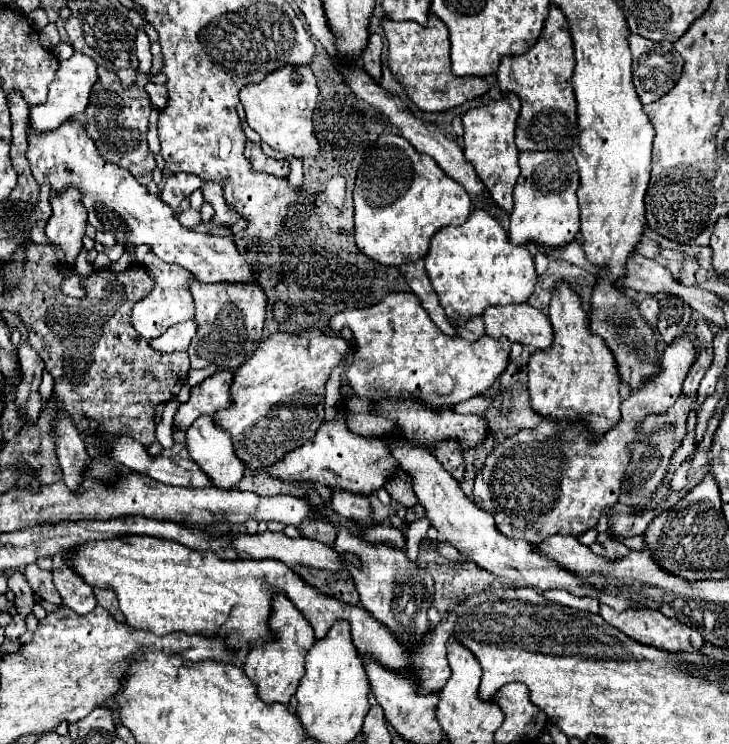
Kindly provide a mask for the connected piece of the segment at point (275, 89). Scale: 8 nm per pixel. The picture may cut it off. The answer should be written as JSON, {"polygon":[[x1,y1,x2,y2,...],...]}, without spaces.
{"polygon":[[286,66,282,70,274,70,262,82,250,84,240,92,248,126,256,130,262,142,266,142,272,150,296,158,314,158,320,152,316,132,310,126,316,98,318,86,308,66]]}

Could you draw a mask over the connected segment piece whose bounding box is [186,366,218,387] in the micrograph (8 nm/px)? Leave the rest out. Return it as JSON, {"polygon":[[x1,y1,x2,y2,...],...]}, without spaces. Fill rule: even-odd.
{"polygon":[[208,366,208,368,198,370,190,369,186,379,186,384,190,387,196,386,203,382,206,378,212,376,216,370,218,370,216,366]]}

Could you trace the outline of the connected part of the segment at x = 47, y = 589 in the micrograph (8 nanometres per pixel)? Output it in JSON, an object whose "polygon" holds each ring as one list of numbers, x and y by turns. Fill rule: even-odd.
{"polygon":[[30,564,30,566,24,568,24,576,26,576,28,584,32,586,32,590,34,590,38,596,42,596,44,600,48,600,48,602,52,602,52,604,56,604,56,606,62,606,62,604,60,604,60,594,58,594,58,590,56,590,54,582,52,582,52,572,42,570,42,568,38,568,36,564]]}

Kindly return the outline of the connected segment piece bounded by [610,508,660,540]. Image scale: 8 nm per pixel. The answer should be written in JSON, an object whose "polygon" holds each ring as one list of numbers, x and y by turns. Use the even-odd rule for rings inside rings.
{"polygon":[[648,508,642,510,640,514,612,514,610,516,610,524,612,524,612,536,614,538,630,538,630,536,638,536,644,534,648,524,658,516,660,508]]}

